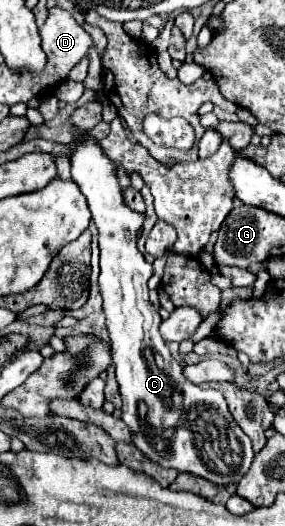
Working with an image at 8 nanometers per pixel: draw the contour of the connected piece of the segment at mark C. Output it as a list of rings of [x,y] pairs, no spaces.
[[[75,135],[73,143],[77,143],[75,153],[71,155],[71,175],[73,181],[79,185],[81,193],[87,199],[91,209],[93,221],[99,229],[99,249],[101,249],[101,275],[99,275],[99,289],[103,297],[103,311],[107,315],[107,329],[111,337],[111,357],[117,367],[117,383],[123,399],[123,421],[131,431],[133,445],[153,463],[165,469],[177,469],[179,473],[191,473],[211,481],[217,487],[225,487],[229,483],[239,483],[241,477],[249,471],[253,461],[253,447],[251,439],[241,431],[241,427],[233,421],[225,397],[213,389],[203,389],[187,381],[183,375],[181,365],[171,357],[161,333],[159,323],[161,317],[157,309],[149,301],[147,279],[153,275],[153,265],[145,261],[145,257],[137,249],[137,229],[143,225],[143,217],[133,213],[123,203],[123,193],[117,183],[117,171],[113,163],[101,153],[95,139],[85,135]]]

